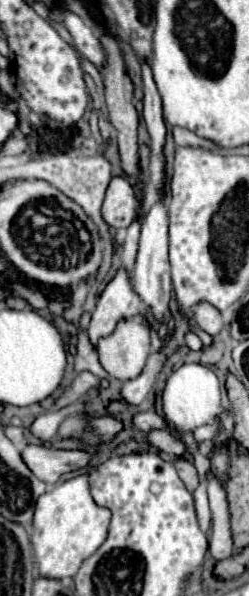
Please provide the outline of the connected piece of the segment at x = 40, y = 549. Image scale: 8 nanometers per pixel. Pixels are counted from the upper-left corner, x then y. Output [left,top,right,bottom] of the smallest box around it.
[29,475,111,579]

